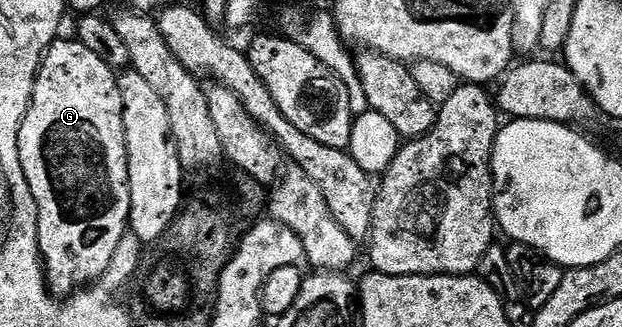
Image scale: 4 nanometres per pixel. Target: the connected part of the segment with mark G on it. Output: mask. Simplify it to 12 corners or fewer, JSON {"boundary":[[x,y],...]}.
{"boundary":[[42,58],[18,132],[51,293],[98,281],[128,235],[115,70]]}

